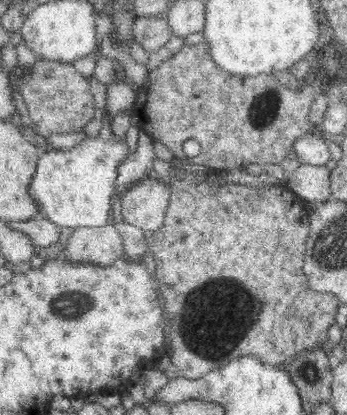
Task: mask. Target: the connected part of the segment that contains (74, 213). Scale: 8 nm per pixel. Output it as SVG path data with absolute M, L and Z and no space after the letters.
M108 116L100 117L102 128L96 137L82 140L80 144L70 150L49 150L38 158L36 171L28 185L29 195L38 203L40 216L60 227L102 227L111 222L112 197L120 193L116 186L118 165L130 154L126 140L114 138L112 124Z

